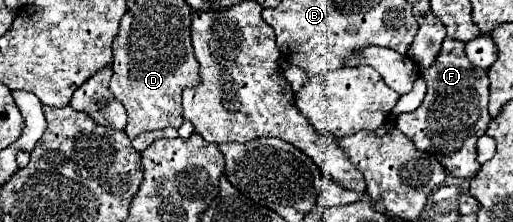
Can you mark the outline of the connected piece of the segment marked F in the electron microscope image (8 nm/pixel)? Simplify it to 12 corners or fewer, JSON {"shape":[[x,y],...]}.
{"shape":[[445,39],[421,69],[427,95],[397,117],[421,151],[461,179],[491,121],[489,79]]}

